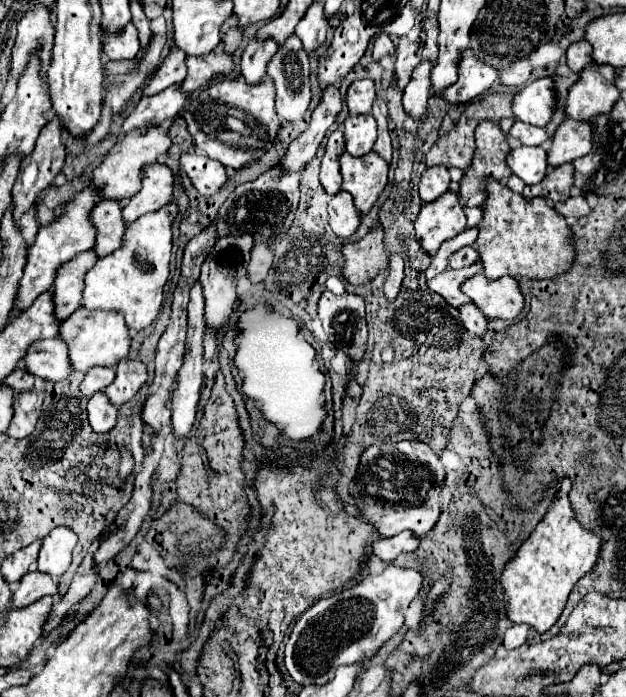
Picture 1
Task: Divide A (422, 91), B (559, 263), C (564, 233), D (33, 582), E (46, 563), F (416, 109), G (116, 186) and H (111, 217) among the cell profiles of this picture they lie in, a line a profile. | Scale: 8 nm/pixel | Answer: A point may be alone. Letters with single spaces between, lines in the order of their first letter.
A F
B C
D
E
G
H

